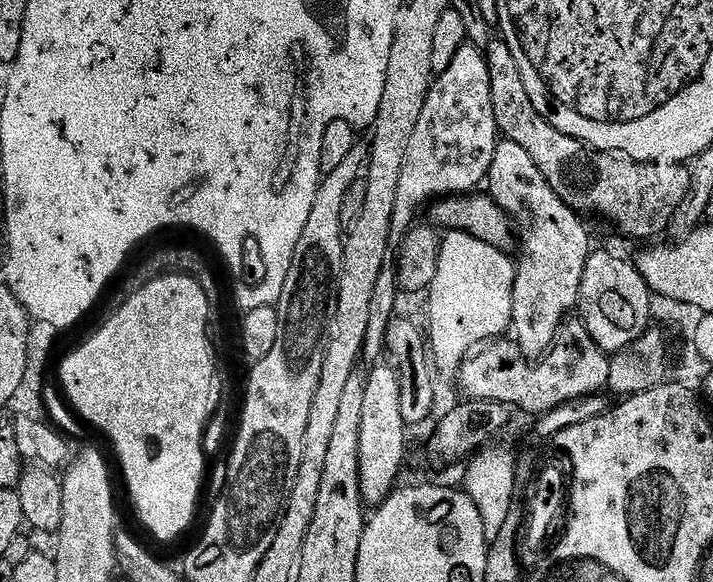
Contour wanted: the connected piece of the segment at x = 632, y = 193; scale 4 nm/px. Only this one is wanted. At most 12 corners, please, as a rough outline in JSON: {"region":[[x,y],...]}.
{"region":[[489,43],[499,135],[568,208],[628,236],[664,236],[687,163],[645,164],[562,134]]}

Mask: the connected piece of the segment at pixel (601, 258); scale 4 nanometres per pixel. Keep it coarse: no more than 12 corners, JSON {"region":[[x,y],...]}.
{"region":[[595,249],[579,311],[603,352],[615,354],[653,323],[637,270]]}

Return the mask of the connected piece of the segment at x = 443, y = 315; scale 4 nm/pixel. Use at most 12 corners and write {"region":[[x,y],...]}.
{"region":[[441,243],[426,293],[435,371],[511,329],[516,264]]}

